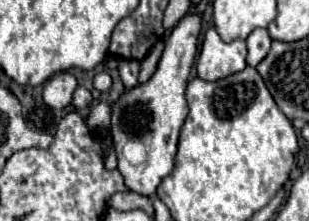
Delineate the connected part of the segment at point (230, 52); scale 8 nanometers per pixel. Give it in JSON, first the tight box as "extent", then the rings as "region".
{"extent":[197,25,247,81],"region":[[[211,25],[205,31],[201,53],[197,59],[197,73],[205,81],[217,81],[247,67],[247,43],[243,39],[235,39],[225,43],[217,29]]]}

